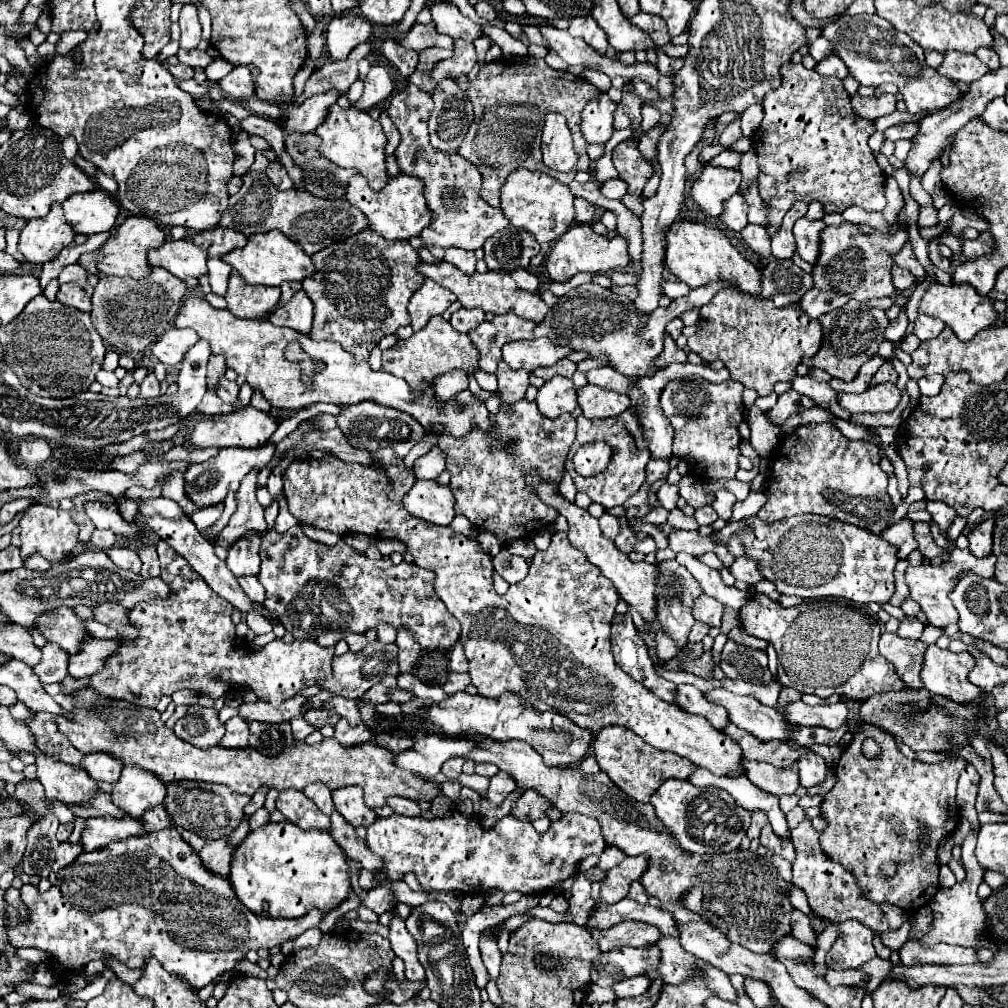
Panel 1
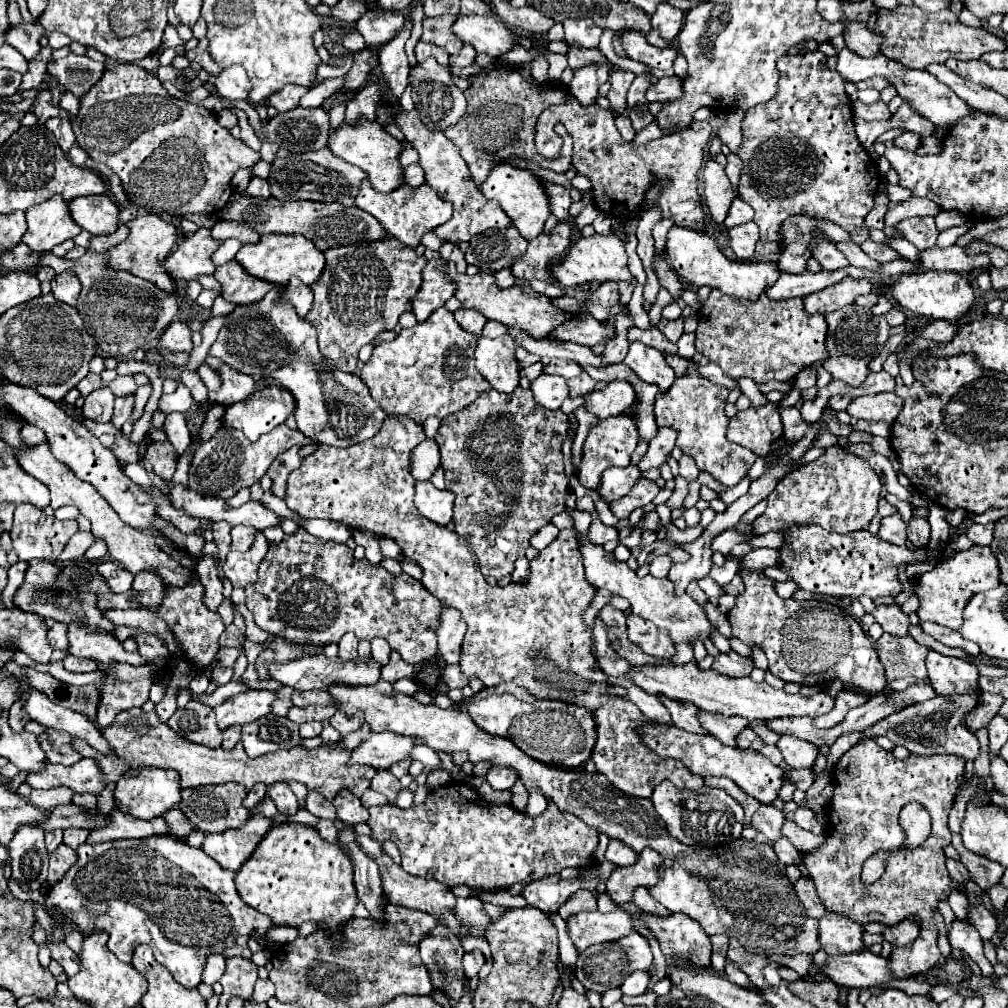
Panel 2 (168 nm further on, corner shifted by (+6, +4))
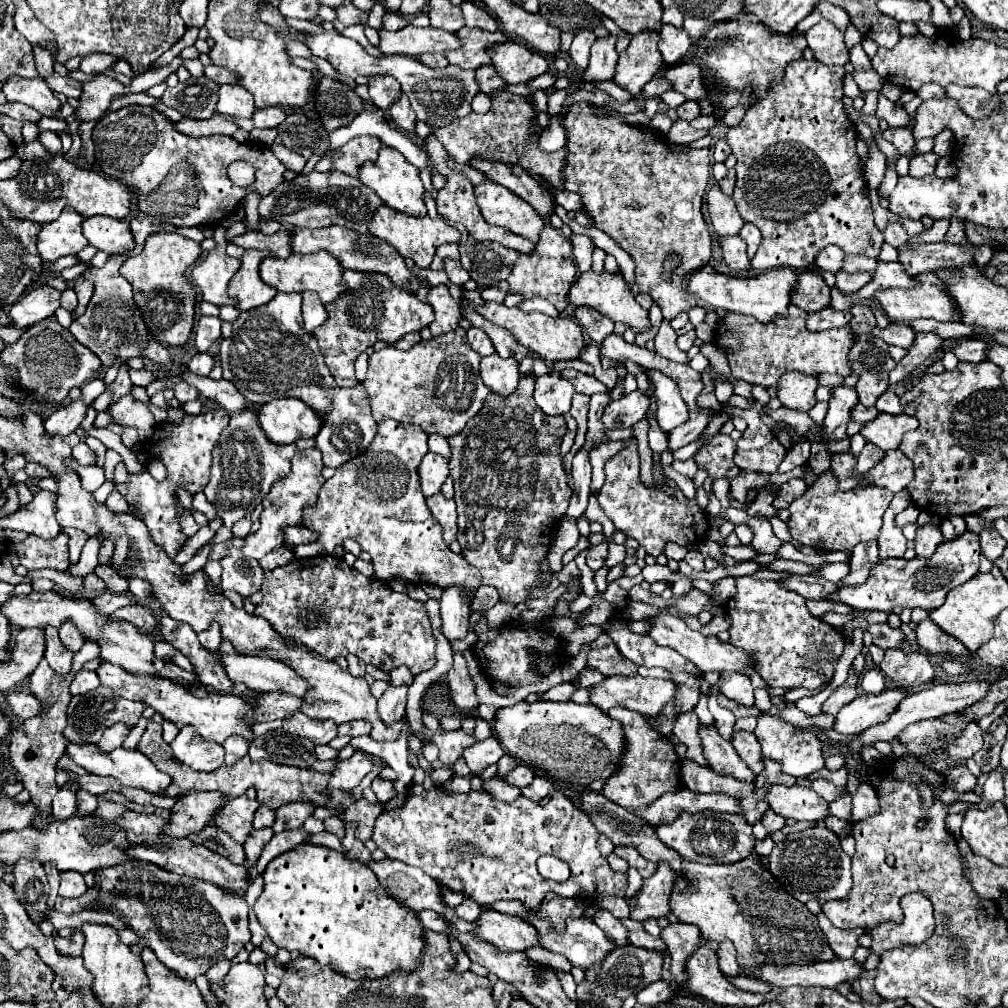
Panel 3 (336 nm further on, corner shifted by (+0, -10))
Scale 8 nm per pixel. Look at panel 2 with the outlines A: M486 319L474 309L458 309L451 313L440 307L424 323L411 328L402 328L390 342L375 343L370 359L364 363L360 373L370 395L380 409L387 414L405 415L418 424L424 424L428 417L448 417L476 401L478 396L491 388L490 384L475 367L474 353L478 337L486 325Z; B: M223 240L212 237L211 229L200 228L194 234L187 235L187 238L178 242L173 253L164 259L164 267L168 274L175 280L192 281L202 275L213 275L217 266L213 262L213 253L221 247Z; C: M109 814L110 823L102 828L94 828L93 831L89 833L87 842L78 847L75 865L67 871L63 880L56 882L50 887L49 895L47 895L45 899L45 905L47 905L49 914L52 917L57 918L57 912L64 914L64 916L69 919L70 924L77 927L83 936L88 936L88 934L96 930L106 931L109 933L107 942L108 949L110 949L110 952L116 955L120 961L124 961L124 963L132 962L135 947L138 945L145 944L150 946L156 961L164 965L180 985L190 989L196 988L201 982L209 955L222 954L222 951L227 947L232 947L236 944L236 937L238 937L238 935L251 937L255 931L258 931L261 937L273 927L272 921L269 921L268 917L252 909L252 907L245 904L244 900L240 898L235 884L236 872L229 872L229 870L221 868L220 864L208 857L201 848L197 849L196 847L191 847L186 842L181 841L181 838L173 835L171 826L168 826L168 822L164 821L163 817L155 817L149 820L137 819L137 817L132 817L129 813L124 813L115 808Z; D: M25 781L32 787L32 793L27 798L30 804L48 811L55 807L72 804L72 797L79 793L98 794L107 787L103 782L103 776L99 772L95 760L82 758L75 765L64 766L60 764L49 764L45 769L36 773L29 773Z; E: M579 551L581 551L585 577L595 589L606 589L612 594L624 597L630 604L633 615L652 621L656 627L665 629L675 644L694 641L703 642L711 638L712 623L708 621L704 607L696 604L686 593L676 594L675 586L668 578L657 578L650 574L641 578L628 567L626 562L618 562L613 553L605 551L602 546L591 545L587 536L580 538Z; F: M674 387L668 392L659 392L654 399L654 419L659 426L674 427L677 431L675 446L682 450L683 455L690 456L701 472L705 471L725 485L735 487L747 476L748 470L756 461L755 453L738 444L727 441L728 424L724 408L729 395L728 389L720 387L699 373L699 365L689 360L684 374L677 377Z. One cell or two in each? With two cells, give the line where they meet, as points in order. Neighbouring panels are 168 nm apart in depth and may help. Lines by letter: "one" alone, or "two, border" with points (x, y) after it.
A: two, border (453, 313), (457, 323), (477, 337)
B: one
C: two, border (172, 834), (153, 835), (145, 839), (120, 838), (105, 842), (86, 842)
D: two, border (32, 788), (47, 789), (63, 785), (74, 794)
E: one
F: one

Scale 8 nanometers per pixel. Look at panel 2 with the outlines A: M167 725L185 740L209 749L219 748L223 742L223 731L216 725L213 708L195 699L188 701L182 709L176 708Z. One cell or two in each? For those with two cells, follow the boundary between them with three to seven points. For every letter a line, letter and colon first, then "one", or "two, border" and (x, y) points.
A: one

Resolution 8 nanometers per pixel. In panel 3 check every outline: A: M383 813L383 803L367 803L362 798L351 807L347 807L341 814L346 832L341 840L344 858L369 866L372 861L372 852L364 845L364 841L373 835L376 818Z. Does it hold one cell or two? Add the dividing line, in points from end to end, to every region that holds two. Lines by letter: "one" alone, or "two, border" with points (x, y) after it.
A: two, border (345, 822), (354, 822), (356, 824), (354, 835), (363, 842)

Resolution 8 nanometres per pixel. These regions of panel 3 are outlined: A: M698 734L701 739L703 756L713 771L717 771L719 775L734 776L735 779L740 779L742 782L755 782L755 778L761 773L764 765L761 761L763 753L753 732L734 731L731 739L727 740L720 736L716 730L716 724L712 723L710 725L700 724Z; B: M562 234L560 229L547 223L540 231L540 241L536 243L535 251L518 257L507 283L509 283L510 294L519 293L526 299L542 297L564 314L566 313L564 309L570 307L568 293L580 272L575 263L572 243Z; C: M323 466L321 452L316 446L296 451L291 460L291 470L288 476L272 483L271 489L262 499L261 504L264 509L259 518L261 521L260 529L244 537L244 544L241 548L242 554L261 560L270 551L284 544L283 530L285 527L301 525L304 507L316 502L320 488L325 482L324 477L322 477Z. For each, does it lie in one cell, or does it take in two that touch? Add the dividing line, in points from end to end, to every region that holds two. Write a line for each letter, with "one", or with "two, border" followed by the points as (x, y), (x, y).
A: two, border (729, 740), (728, 742), (739, 758), (756, 775)
B: one
C: one

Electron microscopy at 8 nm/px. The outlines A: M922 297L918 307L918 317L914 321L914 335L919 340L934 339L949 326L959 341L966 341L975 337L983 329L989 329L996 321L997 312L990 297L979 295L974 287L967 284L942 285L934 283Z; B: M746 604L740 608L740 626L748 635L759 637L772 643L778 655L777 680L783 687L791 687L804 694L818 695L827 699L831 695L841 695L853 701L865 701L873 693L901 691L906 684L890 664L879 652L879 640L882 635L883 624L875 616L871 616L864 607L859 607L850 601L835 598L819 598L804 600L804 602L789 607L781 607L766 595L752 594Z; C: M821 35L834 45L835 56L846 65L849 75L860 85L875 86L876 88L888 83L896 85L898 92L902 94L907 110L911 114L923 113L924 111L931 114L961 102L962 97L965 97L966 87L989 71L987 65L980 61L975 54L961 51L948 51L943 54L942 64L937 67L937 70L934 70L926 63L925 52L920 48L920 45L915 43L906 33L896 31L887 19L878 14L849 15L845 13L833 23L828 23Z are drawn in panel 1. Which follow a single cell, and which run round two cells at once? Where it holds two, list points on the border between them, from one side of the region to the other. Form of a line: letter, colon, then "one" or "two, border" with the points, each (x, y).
A: two, border (919, 312), (936, 317), (945, 325)
B: one
C: two, border (936, 71), (960, 82), (965, 87)

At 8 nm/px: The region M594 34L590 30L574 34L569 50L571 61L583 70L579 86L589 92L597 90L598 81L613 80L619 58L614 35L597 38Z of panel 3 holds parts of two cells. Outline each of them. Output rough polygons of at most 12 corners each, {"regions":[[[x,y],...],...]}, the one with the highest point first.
{"regions":[[[590,30],[574,34],[569,56],[582,70],[597,40]],[[597,38],[579,86],[596,91],[618,66],[617,38]]]}

